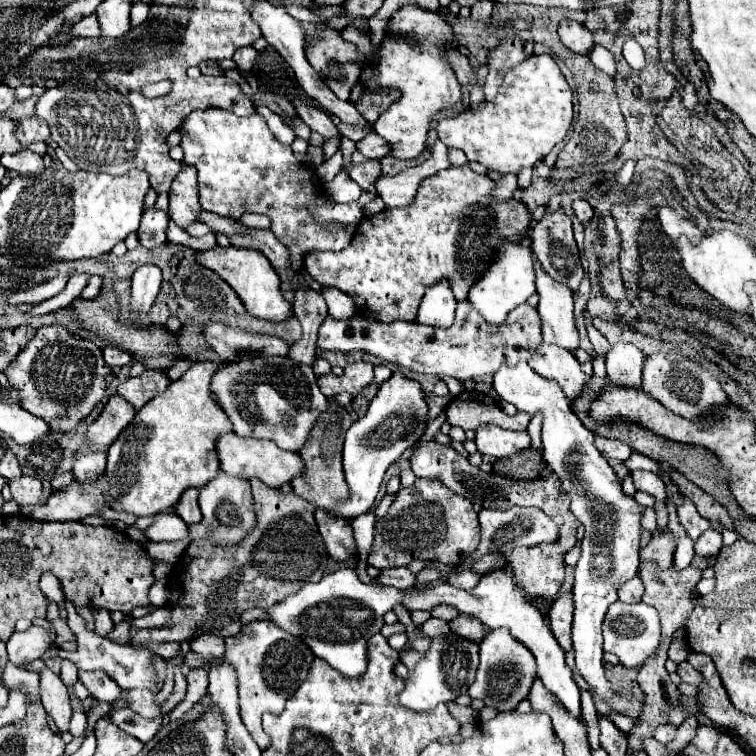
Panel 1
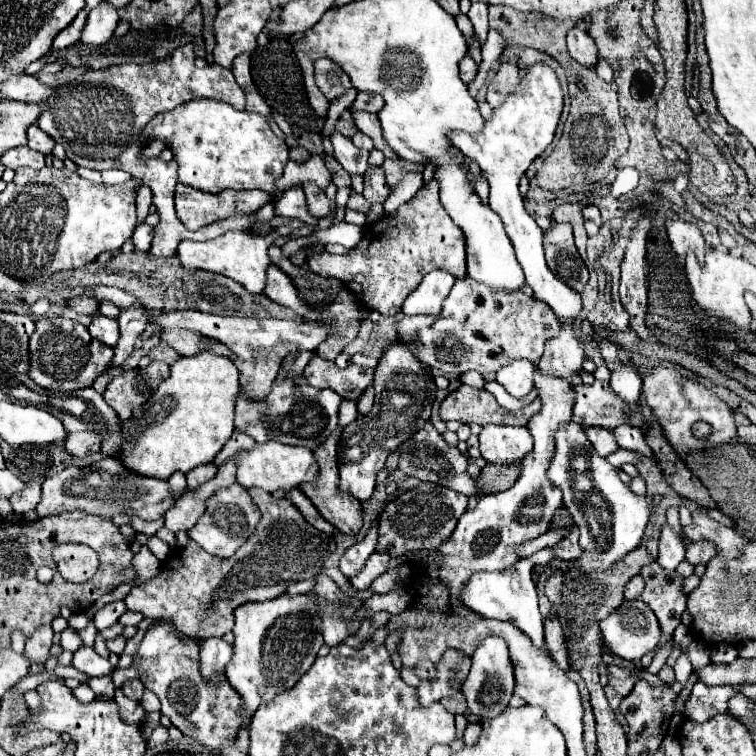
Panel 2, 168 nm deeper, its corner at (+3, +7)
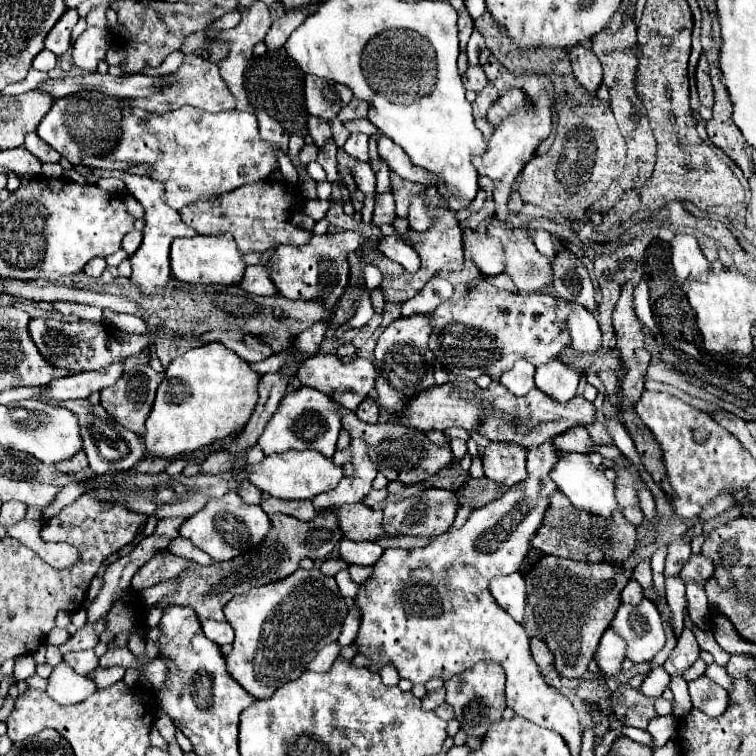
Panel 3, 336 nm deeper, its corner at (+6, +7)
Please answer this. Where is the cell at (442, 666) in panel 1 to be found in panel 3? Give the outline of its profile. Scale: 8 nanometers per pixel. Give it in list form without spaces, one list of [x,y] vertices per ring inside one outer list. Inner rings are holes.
[[[444,688],[426,694],[426,696],[422,698],[422,708],[424,708],[424,710],[436,710],[436,708],[444,702],[444,694],[446,694]]]

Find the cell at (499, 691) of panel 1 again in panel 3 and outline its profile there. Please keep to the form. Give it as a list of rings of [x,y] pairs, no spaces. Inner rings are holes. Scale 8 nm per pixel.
[[[478,662],[466,672],[446,680],[444,686],[446,686],[446,704],[454,708],[454,716],[460,724],[460,730],[464,730],[468,738],[482,738],[488,732],[488,726],[502,718],[502,712],[506,708],[504,672],[502,668],[498,668],[498,664]]]

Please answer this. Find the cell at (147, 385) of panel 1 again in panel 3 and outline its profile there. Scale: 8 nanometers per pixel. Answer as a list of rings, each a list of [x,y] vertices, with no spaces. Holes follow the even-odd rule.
[[[148,364],[138,366],[136,374],[122,374],[114,386],[100,390],[100,404],[120,426],[144,436],[144,422],[152,410],[162,378],[164,374],[154,372]]]

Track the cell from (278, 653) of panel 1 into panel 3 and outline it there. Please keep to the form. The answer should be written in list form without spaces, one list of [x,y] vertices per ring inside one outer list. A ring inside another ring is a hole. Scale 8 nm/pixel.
[[[298,568],[274,584],[234,596],[224,606],[224,616],[236,630],[234,650],[226,656],[230,676],[254,698],[270,698],[280,686],[296,680],[306,670],[308,656],[312,660],[322,646],[338,640],[346,614],[348,606],[336,580],[318,568]]]

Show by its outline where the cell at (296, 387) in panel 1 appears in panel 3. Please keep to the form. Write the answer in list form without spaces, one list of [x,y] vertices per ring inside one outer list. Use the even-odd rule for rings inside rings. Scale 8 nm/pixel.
[[[302,386],[300,390],[284,396],[282,404],[278,406],[276,414],[268,422],[264,434],[258,440],[258,446],[264,450],[266,456],[270,454],[280,454],[288,450],[318,450],[326,458],[332,458],[336,452],[336,440],[340,432],[338,416],[334,416],[334,402],[324,394],[314,388]]]

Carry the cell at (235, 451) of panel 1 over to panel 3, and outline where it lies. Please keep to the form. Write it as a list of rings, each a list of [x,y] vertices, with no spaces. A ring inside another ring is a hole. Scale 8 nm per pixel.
[[[314,450],[284,452],[280,456],[266,456],[260,464],[252,466],[248,480],[262,492],[280,500],[312,500],[320,492],[328,492],[342,480],[342,466],[336,466],[330,458]]]

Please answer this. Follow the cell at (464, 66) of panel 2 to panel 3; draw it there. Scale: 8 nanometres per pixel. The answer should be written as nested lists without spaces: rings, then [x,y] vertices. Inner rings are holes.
[[[468,66],[468,72],[464,74],[462,80],[464,80],[464,88],[474,90],[474,92],[480,92],[488,84],[482,66]]]

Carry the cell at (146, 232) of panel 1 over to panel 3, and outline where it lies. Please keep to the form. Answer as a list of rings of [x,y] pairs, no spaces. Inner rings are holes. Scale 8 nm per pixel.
[[[132,230],[132,232],[128,232],[128,234],[124,236],[124,240],[122,240],[122,250],[128,252],[128,256],[130,256],[130,254],[134,254],[134,252],[140,248],[140,242],[142,242],[142,234],[140,234],[138,230]]]

